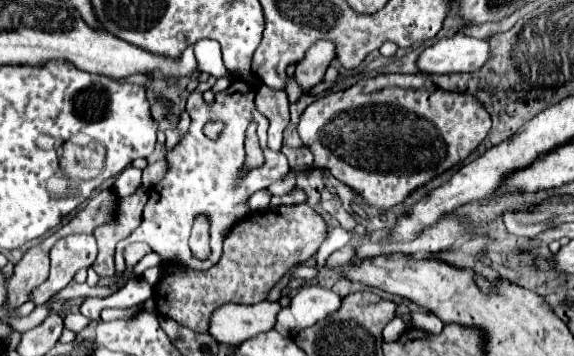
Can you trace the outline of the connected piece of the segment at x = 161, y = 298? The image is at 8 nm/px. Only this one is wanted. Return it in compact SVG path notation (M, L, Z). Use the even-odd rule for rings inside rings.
M306 203L254 211L232 225L224 239L222 259L216 267L208 271L196 271L184 267L184 263L176 267L164 265L162 277L154 285L156 311L196 333L208 333L209 320L218 307L226 303L252 305L264 301L270 289L284 277L284 273L316 255L320 243L326 237L326 229L328 225L324 219Z

